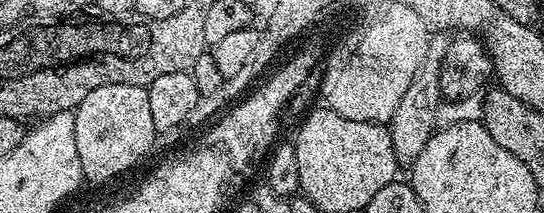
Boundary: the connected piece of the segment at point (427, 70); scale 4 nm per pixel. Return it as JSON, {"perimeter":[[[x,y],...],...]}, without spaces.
{"perimeter":[[[431,35],[428,54],[424,62],[420,62],[420,70],[416,70],[416,78],[412,86],[408,86],[408,91],[404,94],[400,106],[396,106],[396,114],[392,114],[388,127],[392,138],[392,150],[396,150],[399,165],[414,165],[416,158],[420,158],[424,146],[428,146],[428,142],[439,127],[438,110],[444,103],[440,90],[440,66],[444,62],[444,54],[449,45],[450,40],[445,35]]]}

